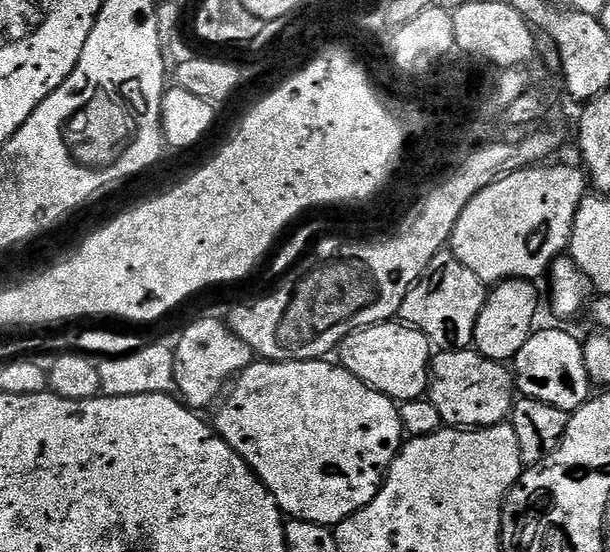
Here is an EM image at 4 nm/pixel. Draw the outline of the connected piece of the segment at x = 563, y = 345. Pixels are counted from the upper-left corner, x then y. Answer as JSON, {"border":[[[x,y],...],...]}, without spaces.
{"border":[[[535,328],[528,343],[524,343],[524,347],[520,347],[514,357],[512,380],[521,396],[560,407],[560,411],[567,415],[576,412],[592,396],[592,382],[588,367],[585,366],[583,342],[577,341],[566,329]]]}

